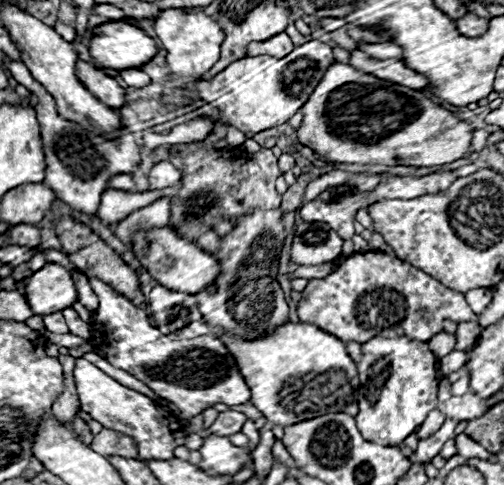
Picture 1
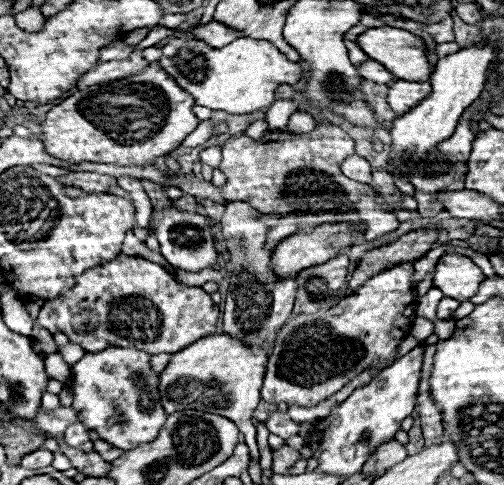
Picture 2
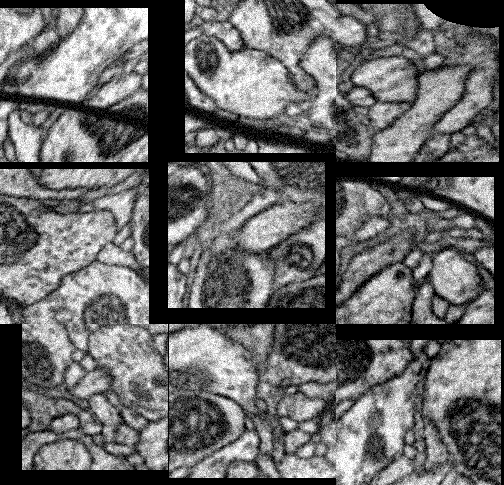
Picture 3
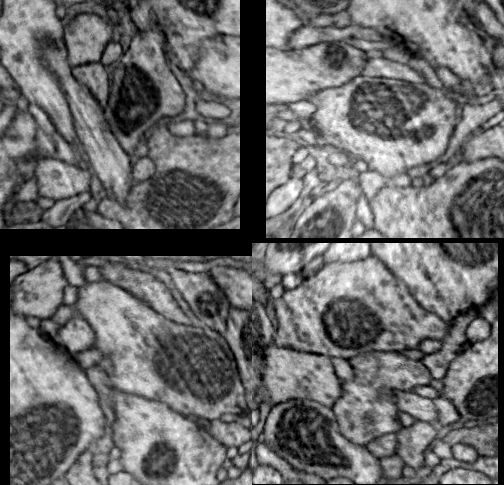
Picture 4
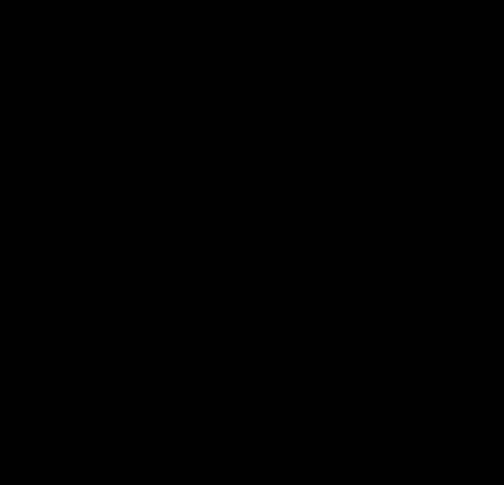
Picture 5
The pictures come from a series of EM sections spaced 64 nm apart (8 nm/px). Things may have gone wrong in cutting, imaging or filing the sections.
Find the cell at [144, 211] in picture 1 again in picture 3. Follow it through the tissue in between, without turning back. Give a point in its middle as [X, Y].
[375, 225]

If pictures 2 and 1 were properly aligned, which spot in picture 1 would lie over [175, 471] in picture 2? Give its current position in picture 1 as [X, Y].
[349, 476]

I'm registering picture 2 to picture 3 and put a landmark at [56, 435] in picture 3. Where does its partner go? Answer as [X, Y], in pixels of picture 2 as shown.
[32, 471]

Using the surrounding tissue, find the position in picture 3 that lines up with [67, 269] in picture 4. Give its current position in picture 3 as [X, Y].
[433, 256]

